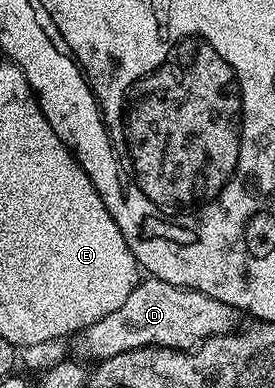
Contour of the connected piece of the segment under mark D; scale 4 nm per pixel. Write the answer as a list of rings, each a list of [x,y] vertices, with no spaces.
[[[149,276],[138,281],[136,288],[115,312],[107,312],[103,320],[78,330],[72,335],[73,350],[78,359],[104,360],[128,350],[157,346],[162,350],[194,350],[209,338],[230,333],[238,325],[238,311],[198,290],[188,290]]]

